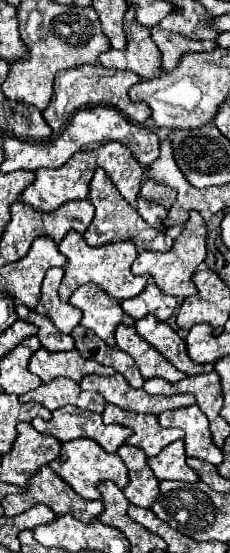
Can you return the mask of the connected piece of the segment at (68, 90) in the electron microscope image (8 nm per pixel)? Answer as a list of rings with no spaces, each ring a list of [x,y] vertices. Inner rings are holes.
[[[82,65],[82,67],[74,67],[74,69],[66,69],[66,71],[58,71],[56,79],[54,79],[54,95],[52,101],[48,105],[48,109],[44,109],[44,119],[46,123],[52,127],[54,133],[60,133],[62,127],[72,119],[72,115],[78,109],[88,109],[88,107],[96,107],[96,105],[106,105],[106,107],[114,107],[118,109],[124,117],[128,117],[134,123],[146,123],[146,119],[152,115],[150,107],[146,107],[144,103],[132,103],[128,99],[128,89],[138,83],[138,75],[134,73],[124,73],[124,71],[110,71],[104,69],[102,65]]]

